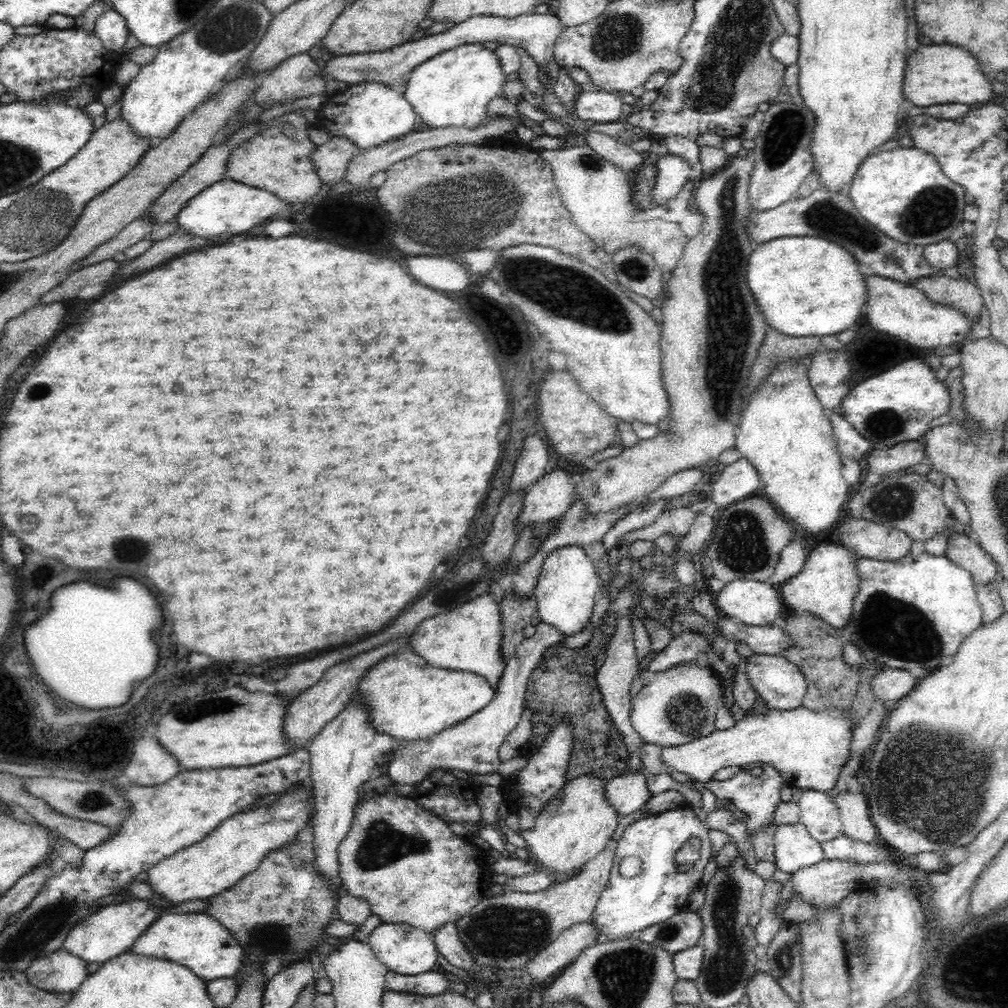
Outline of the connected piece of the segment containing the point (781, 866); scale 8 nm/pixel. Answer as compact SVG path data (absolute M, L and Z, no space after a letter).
M800 822L798 824L777 825L775 827L775 846L774 860L776 868L780 872L794 874L801 868L806 868L816 864L819 860L824 859L823 849L820 843L812 839L812 835L807 828Z

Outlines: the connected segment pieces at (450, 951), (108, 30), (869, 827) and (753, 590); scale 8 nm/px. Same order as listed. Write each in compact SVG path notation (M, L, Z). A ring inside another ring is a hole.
M455 922L438 925L438 928L435 928L432 933L436 950L440 956L443 956L452 966L476 974L472 970L473 960L458 936Z
M106 9L96 20L93 31L118 57L122 57L122 48L129 37L125 20L114 9Z
M844 791L834 801L843 826L842 834L856 842L868 845L874 845L879 841L869 813L869 803L862 794L852 795Z
M732 580L718 592L713 594L714 602L723 616L736 618L746 626L768 626L781 621L785 608L778 597L778 592L767 580Z

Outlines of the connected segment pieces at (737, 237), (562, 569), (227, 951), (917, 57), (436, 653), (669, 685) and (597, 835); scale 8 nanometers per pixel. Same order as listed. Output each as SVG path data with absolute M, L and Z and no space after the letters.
M752 149L745 153L746 156L730 156L727 162L722 168L719 168L716 172L710 173L707 178L699 179L695 183L695 206L697 212L702 214L704 220L700 224L700 232L692 238L687 238L686 244L684 245L682 256L677 262L676 268L671 272L671 277L667 282L666 296L668 299L664 300L661 306L661 312L663 314L663 323L661 324L661 355L662 358L662 375L664 387L668 391L668 397L670 397L670 405L672 405L672 412L670 412L670 432L668 434L657 434L650 440L642 440L633 447L624 448L623 451L616 457L601 460L598 462L591 462L586 465L586 469L582 474L579 474L575 479L573 495L571 496L572 505L576 502L583 504L583 510L587 516L596 516L596 514L604 514L604 512L612 512L612 510L618 510L626 504L632 504L634 500L640 500L650 492L654 492L672 474L676 474L679 470L686 470L688 468L694 468L696 466L702 466L708 460L712 458L719 458L719 456L730 447L735 446L735 430L739 426L741 412L742 412L742 391L748 382L748 376L750 376L751 368L753 367L754 361L757 359L759 348L762 346L766 332L766 324L760 316L759 308L756 308L755 298L749 291L746 282L746 267L750 256L755 245L752 240L751 233L749 232L749 218L751 208L748 204L748 189L749 180L755 165L755 158L752 158Z
M575 546L558 548L550 553L535 589L536 612L540 622L554 628L562 637L574 637L591 626L592 612L602 584L584 549Z
M201 912L158 915L148 928L130 945L136 956L161 958L189 968L205 981L231 977L242 964L242 948L234 937L215 918Z
M952 44L920 45L908 53L903 79L904 99L920 107L940 104L979 106L992 101L994 91L966 48Z
M487 593L476 596L474 600L453 608L450 612L440 613L428 620L422 620L420 626L408 640L410 650L434 668L474 672L482 675L491 685L494 693L499 690L499 680L504 666L498 647L502 642L500 625L500 606L494 603Z
M697 661L682 664L656 674L654 681L644 685L632 697L629 719L643 744L662 748L682 746L716 730L718 699L722 696L722 680L714 671Z
M578 776L574 780L565 782L558 792L547 800L539 813L535 816L534 826L532 828L516 831L515 833L526 842L526 850L529 856L536 858L538 866L554 874L569 874L576 870L581 870L597 852L604 849L608 844L611 834L614 832L617 824L617 815L607 806L602 796L604 781L599 778L590 778L589 776Z

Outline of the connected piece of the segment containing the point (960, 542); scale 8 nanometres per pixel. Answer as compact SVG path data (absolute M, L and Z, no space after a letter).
M957 532L950 536L944 556L970 573L975 587L990 585L999 576L995 562L986 555L973 535L967 536Z

